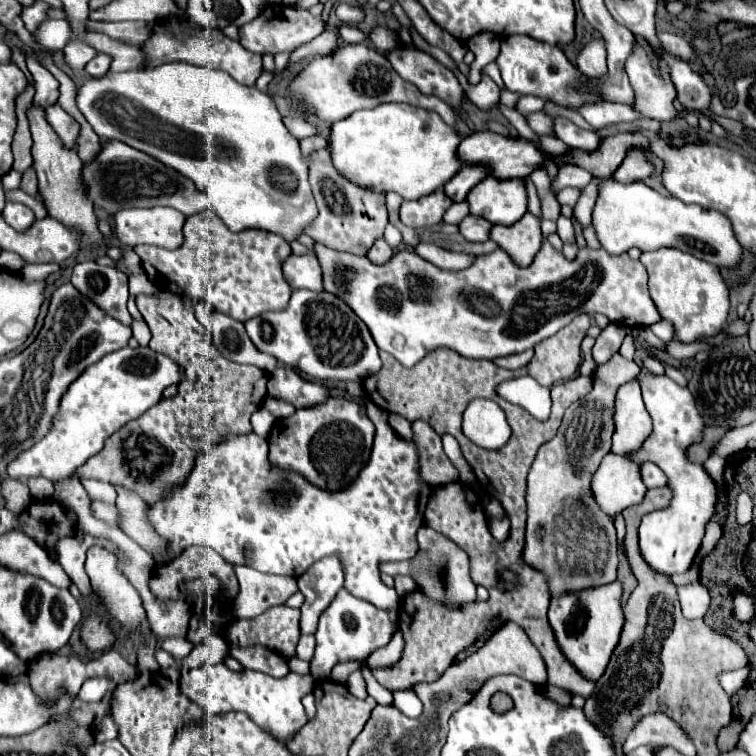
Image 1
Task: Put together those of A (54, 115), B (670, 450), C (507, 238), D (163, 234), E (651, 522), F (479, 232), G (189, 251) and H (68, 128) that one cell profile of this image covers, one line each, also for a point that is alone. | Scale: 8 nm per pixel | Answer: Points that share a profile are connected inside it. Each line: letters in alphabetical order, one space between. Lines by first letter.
A H
B E
C
D
F
G

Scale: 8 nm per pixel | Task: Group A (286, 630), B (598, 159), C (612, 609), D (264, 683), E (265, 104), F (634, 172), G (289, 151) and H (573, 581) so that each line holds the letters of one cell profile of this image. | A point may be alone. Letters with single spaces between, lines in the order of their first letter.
A
B
C
D
E G
F
H

